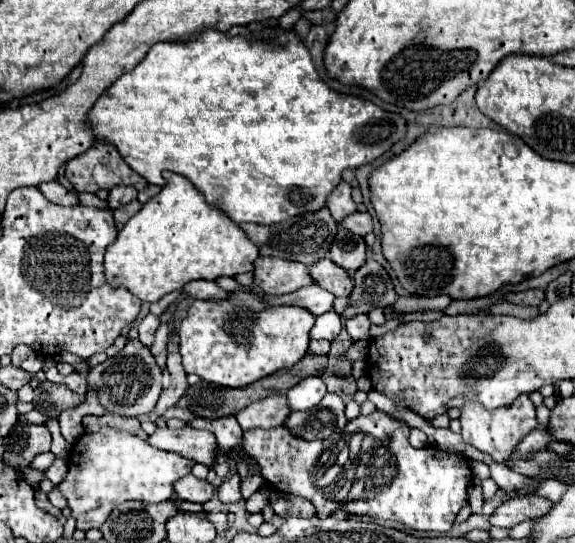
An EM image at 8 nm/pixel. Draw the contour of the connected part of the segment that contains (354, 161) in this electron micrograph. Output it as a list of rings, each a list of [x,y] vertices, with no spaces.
[[[239,26],[239,28],[231,28],[227,32],[205,30],[205,32],[189,38],[187,42],[157,42],[155,46],[151,46],[147,56],[135,66],[135,70],[121,76],[117,82],[113,82],[105,90],[105,94],[101,94],[99,102],[93,106],[93,110],[89,114],[89,124],[93,126],[97,140],[107,140],[107,142],[115,144],[119,154],[123,156],[123,160],[137,174],[141,174],[149,184],[165,186],[163,172],[183,174],[201,190],[201,194],[209,202],[217,204],[223,212],[227,212],[227,216],[233,218],[233,222],[237,222],[237,224],[253,222],[253,224],[265,224],[265,226],[279,224],[279,222],[283,222],[283,220],[287,220],[291,216],[321,210],[323,206],[327,206],[329,194],[343,180],[341,178],[343,170],[347,170],[347,168],[355,170],[355,168],[359,168],[363,164],[369,164],[369,162],[377,160],[395,142],[399,142],[407,132],[407,120],[401,114],[387,112],[387,110],[375,106],[371,100],[365,100],[361,96],[339,94],[339,92],[331,90],[321,80],[321,76],[317,74],[311,52],[305,46],[305,42],[299,40],[299,36],[297,36],[297,32],[293,28],[283,30],[281,26],[265,26],[261,30],[261,36],[259,36],[259,32],[253,32],[253,30],[245,28],[245,26]]]

